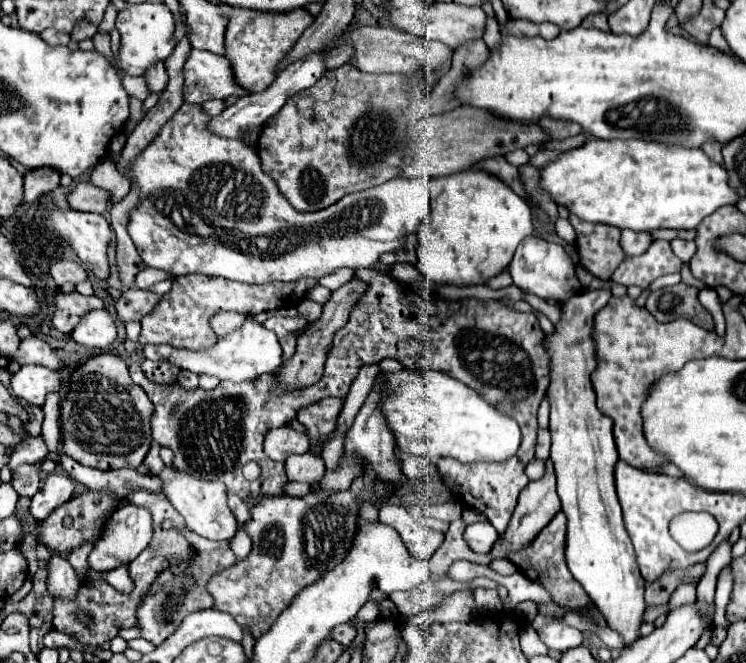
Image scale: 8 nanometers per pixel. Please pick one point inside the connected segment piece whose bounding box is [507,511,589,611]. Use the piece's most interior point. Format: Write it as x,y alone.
544,562

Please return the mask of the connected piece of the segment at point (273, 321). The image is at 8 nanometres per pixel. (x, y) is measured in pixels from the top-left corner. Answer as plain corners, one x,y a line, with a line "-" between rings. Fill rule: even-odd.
297,315
297,317
271,317
263,323
263,327
273,331
277,335
277,339
283,343
283,361
289,361
295,355
295,333
303,325
308,325
308,321
303,319
303,315

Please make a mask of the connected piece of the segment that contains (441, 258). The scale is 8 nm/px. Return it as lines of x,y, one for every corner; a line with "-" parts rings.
469,167
465,171
451,173
447,177
429,179
429,197
431,197
431,221
419,229
419,249
417,249
417,269
427,281
445,281
453,285
479,285
495,277
513,259
517,245
533,235
533,217
531,207
525,199
513,193
499,177
491,175
485,169

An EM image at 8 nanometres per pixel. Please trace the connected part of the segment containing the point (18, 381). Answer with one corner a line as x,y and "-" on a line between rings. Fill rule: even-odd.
23,365
17,373
11,375
11,389
17,397
25,399
31,405
43,405
45,395
59,391
61,377
57,371
43,365

